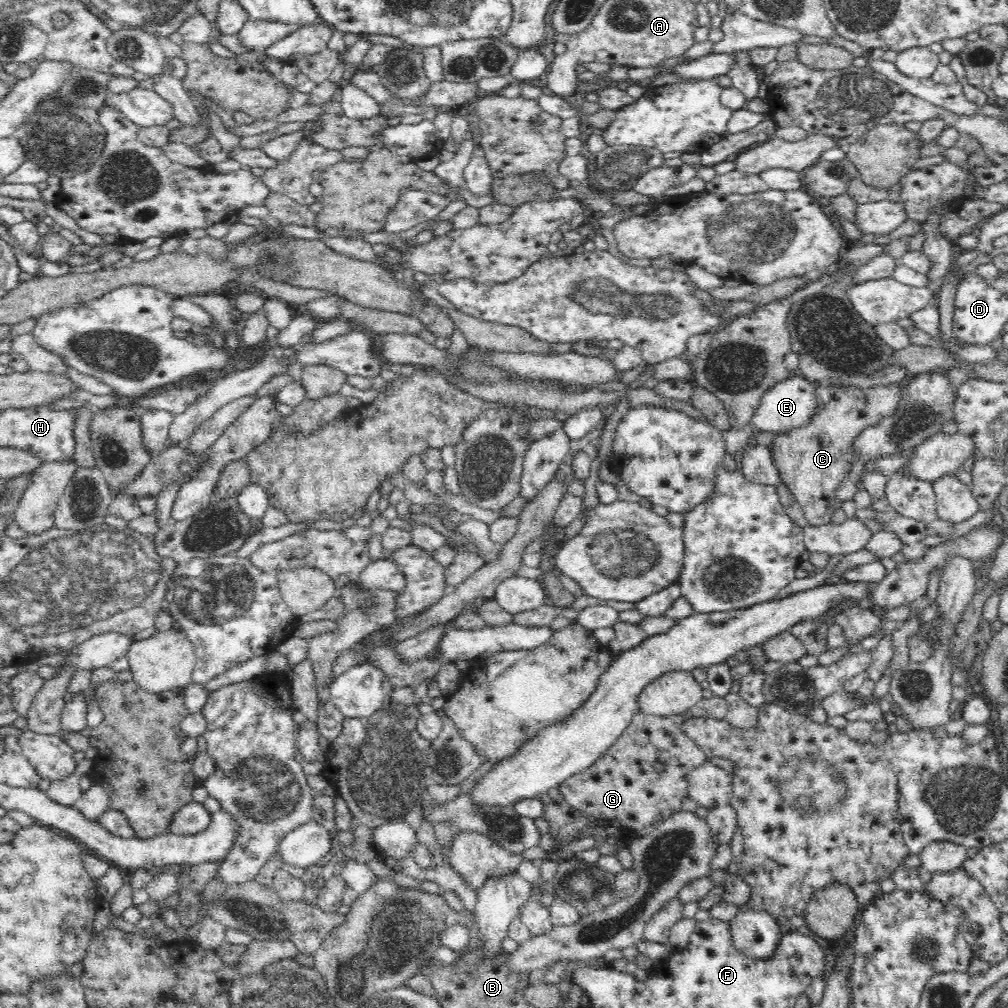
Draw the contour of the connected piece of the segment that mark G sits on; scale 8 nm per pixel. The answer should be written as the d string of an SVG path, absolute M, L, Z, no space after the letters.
M716 696L703 698L694 708L686 710L685 714L657 716L639 709L632 716L632 722L626 726L624 733L608 749L608 752L593 762L592 766L565 778L557 787L558 791L569 806L589 818L606 820L607 824L610 820L618 820L624 828L623 838L625 834L634 834L636 837L646 836L672 814L682 811L682 800L688 796L688 775L692 769L702 766L708 760L706 752L682 731L682 724L687 718L696 718L696 716L726 719L727 710L728 704L725 698Z

